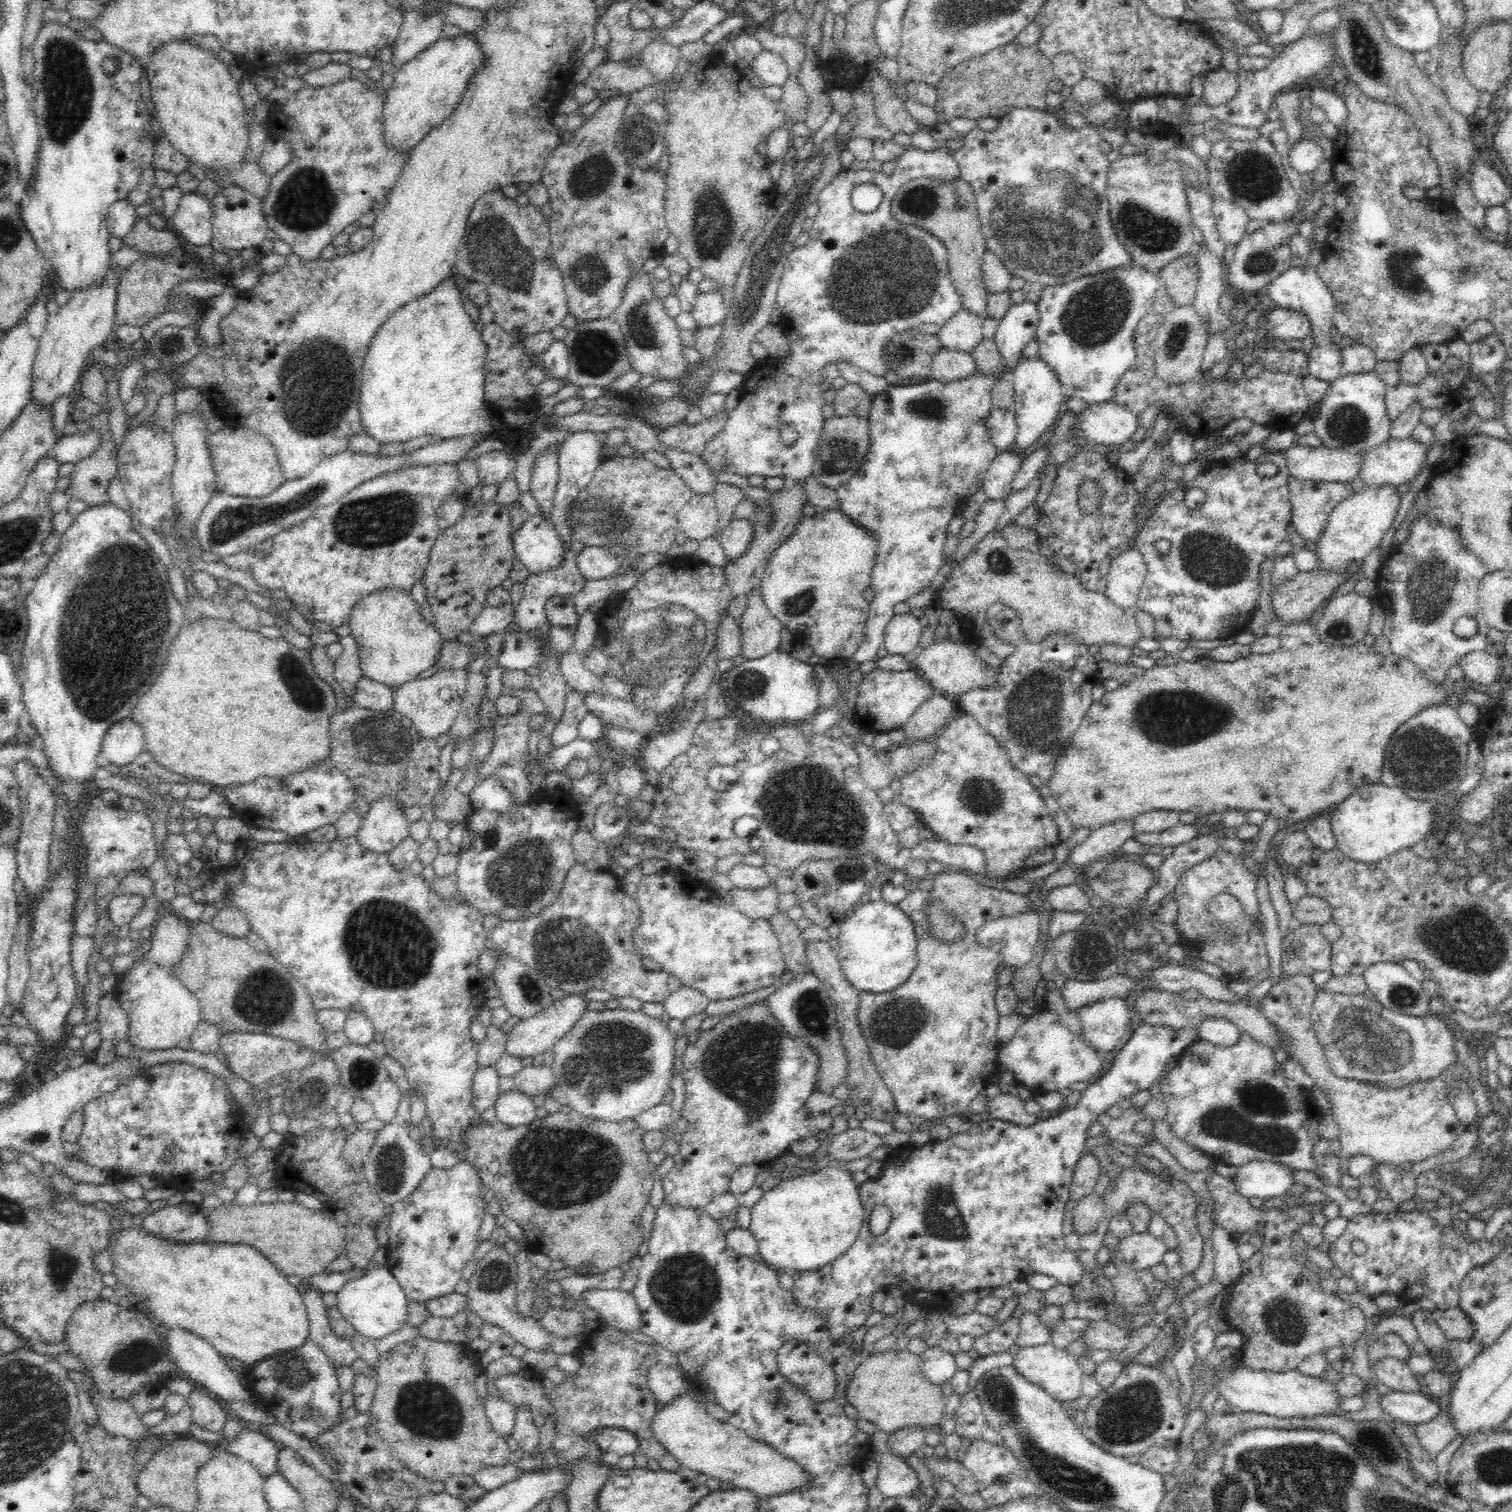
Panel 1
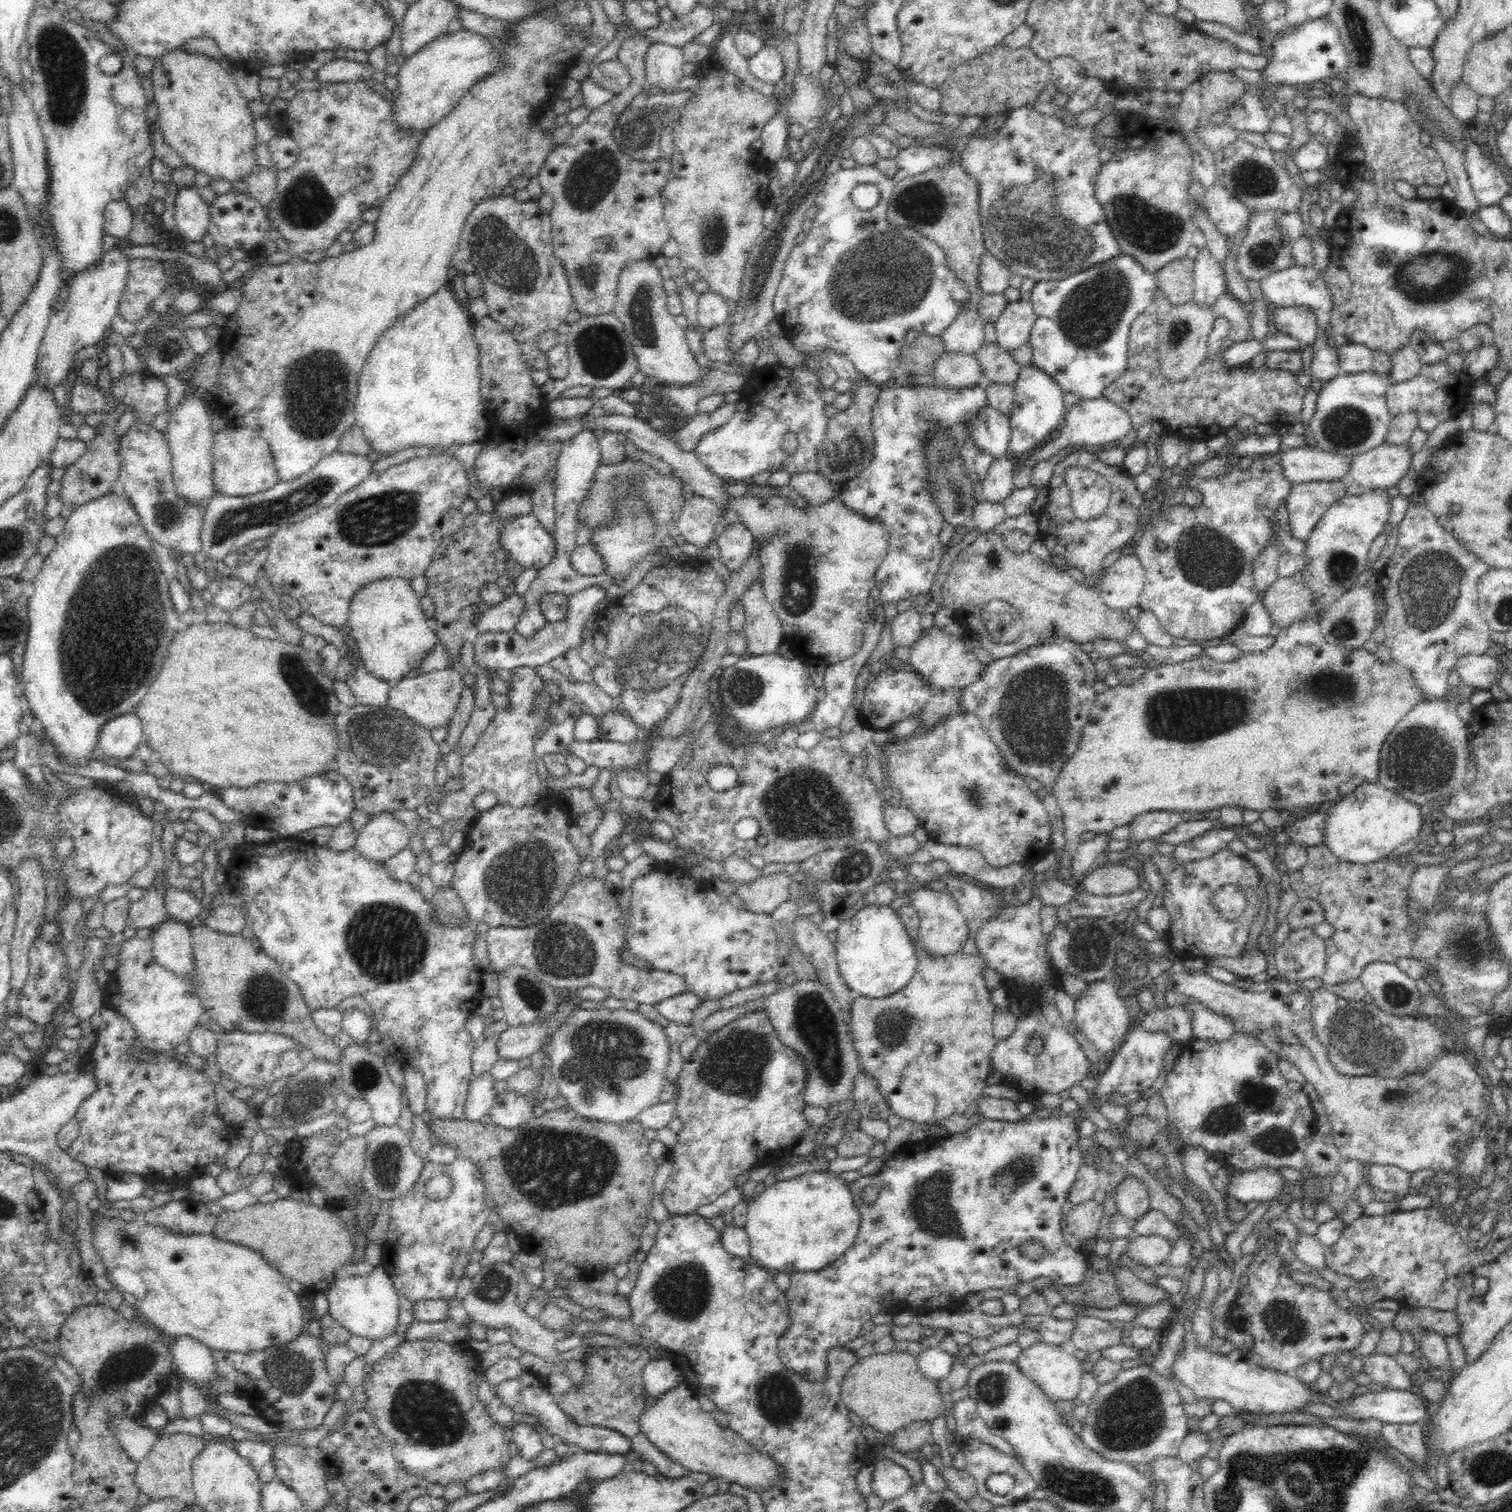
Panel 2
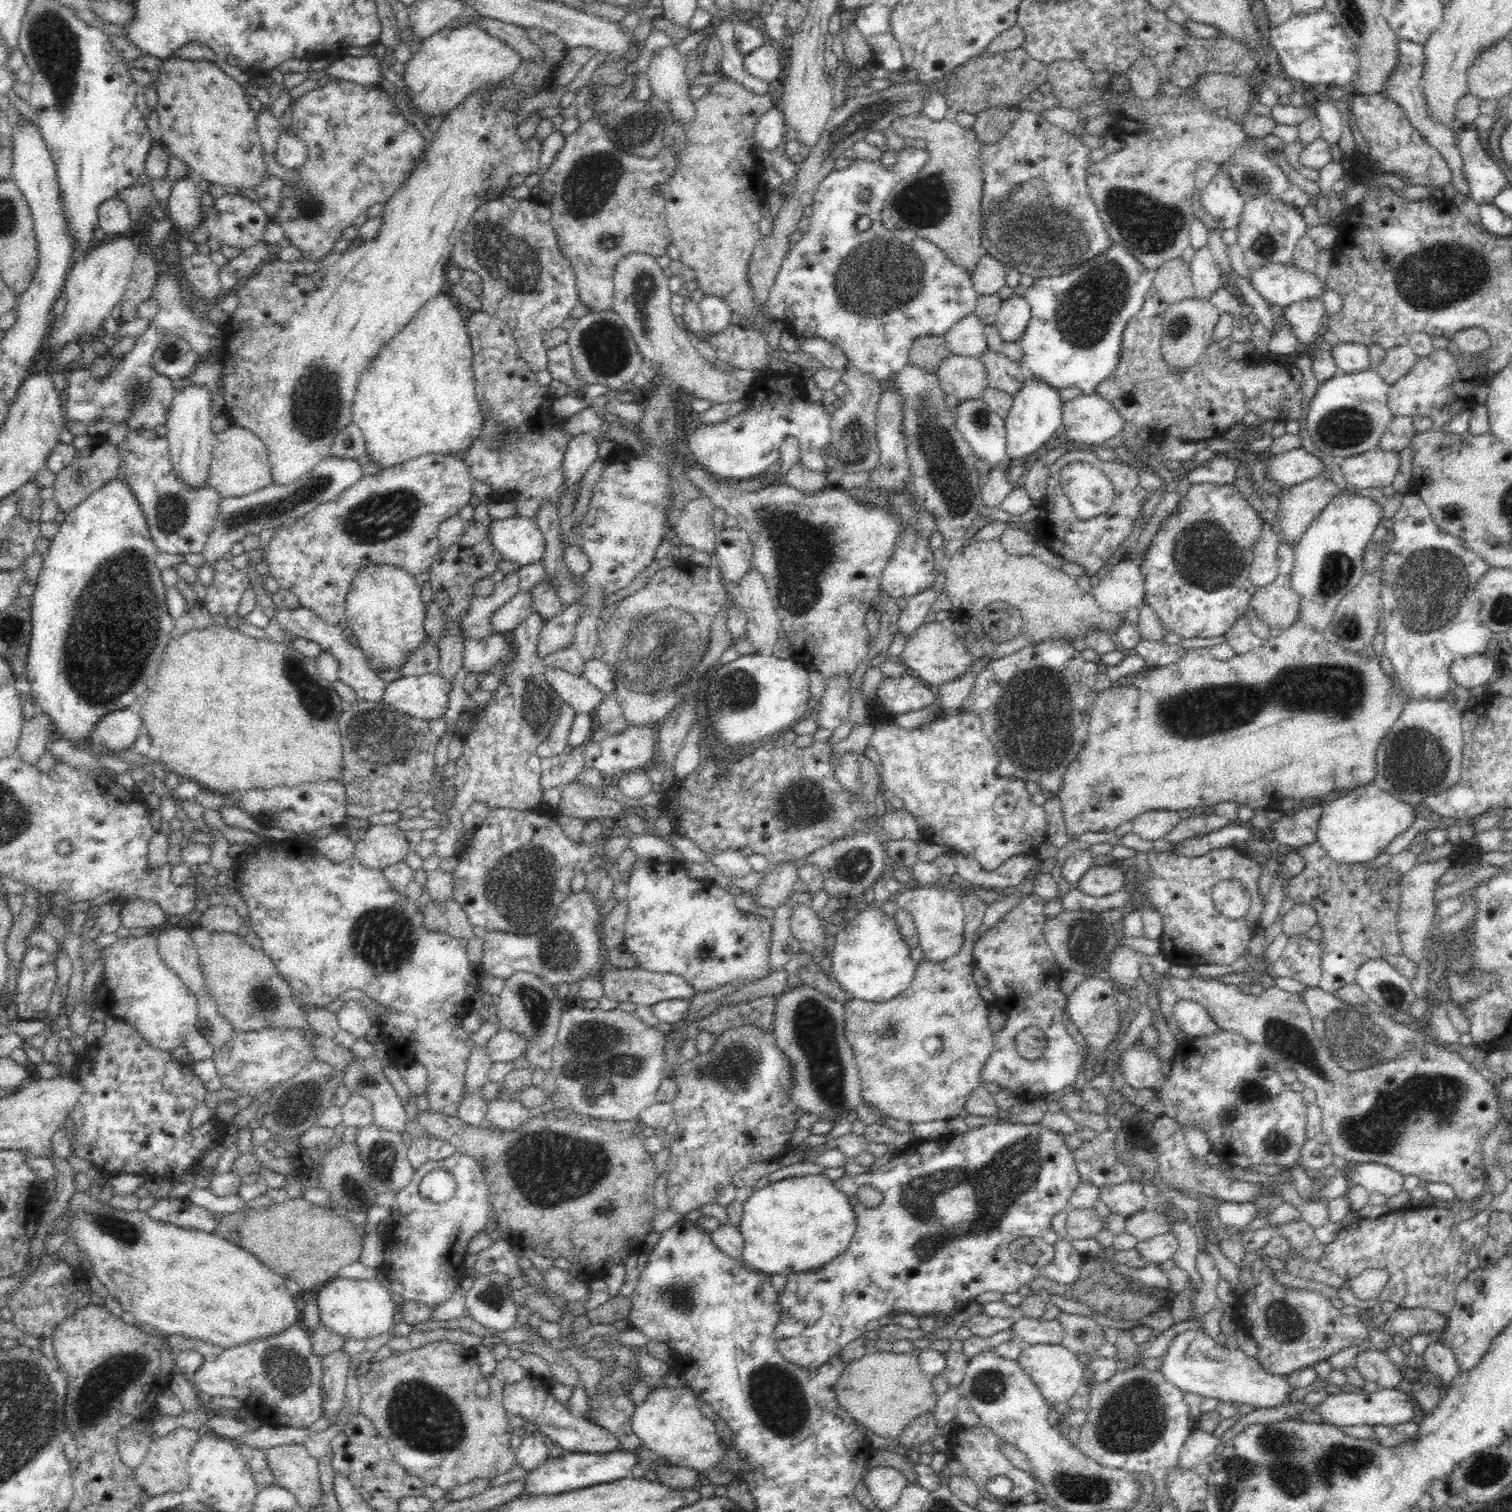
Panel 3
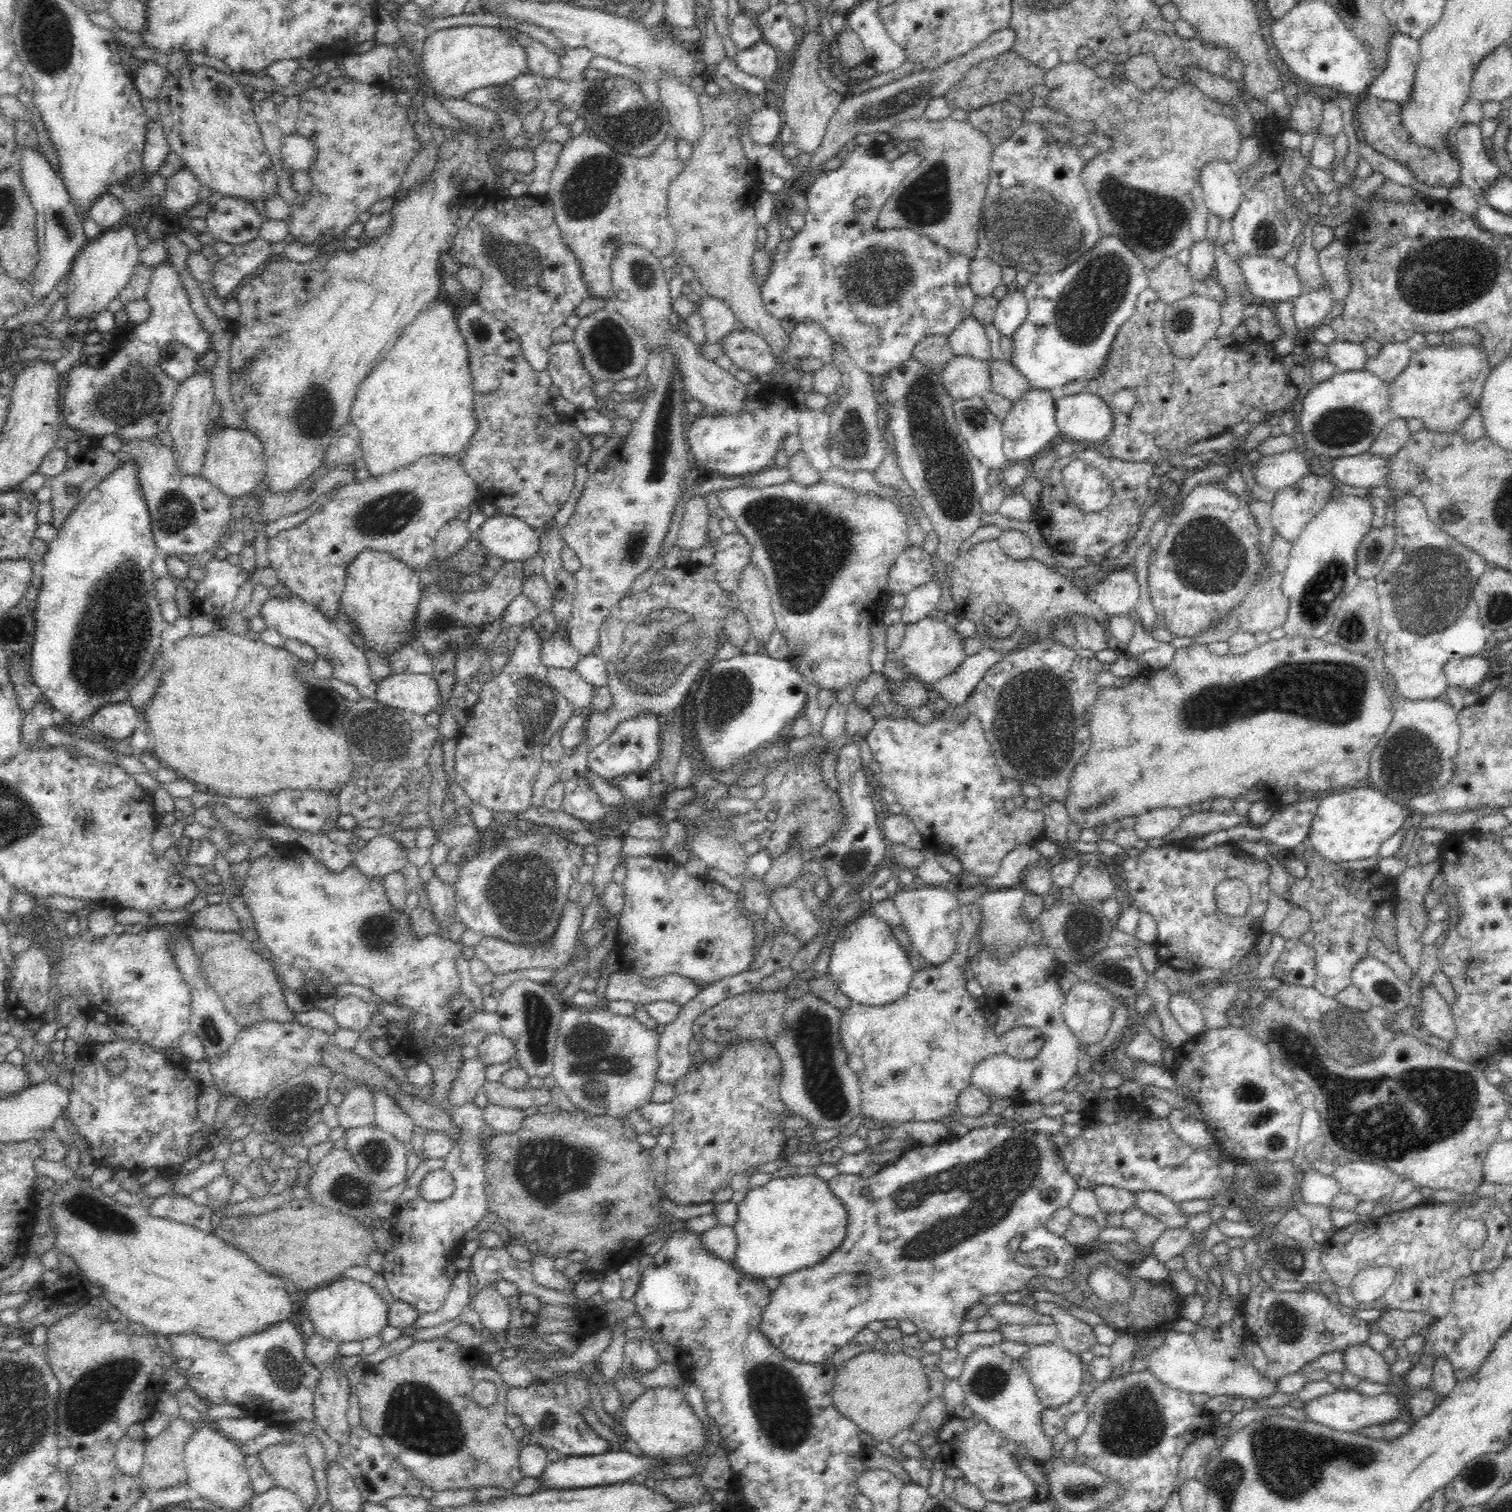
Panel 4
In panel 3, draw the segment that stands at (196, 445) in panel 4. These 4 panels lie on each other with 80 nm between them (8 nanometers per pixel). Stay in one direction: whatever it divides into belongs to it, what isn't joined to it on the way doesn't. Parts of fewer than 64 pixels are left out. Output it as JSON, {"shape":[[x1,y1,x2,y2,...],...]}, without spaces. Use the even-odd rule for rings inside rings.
{"shape":[[194,384,175,392,173,402,166,420,168,429,166,439,171,455,171,464,174,473,187,486,202,486,207,484,210,462,212,459,212,447,217,443,216,435,212,432,210,406,212,405,212,393,204,384]]}

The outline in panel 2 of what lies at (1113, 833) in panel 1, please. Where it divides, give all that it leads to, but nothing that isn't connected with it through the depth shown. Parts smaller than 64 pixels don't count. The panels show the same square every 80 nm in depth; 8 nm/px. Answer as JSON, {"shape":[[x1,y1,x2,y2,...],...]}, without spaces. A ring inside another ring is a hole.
{"shape":[[1107,833,1096,834,1092,840,1079,843,1070,860,1071,878,1080,880,1105,856,1104,848,1109,840]]}

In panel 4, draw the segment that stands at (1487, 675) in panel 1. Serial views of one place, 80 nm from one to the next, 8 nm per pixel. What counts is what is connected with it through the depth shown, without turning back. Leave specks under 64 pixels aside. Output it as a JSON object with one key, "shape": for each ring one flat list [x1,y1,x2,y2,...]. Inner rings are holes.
{"shape":[[1481,654,1464,656,1464,657,1452,657,1446,664,1444,664,1444,675,1448,686,1455,686,1461,691,1468,691,1477,689,1482,684,1486,674,1488,674,1490,663,1484,659]]}

